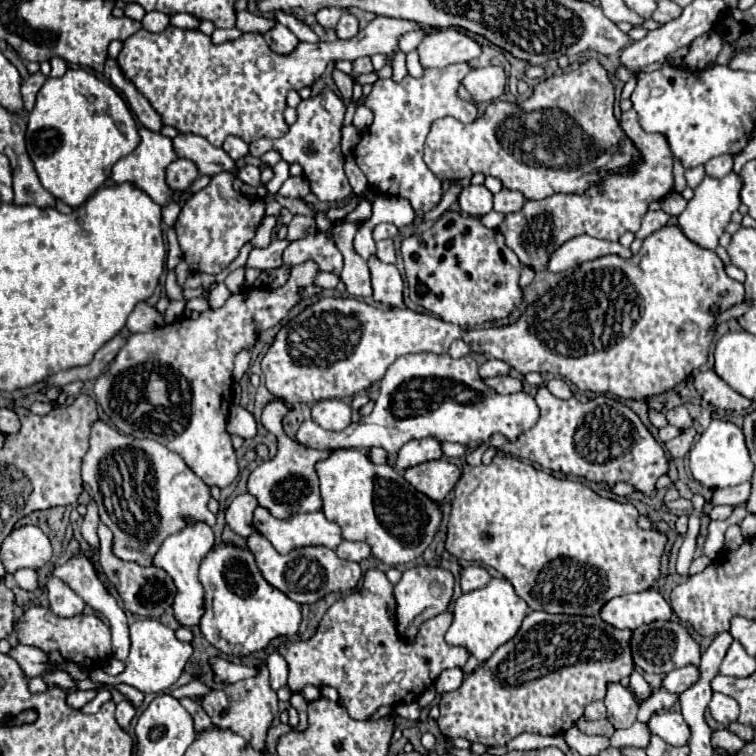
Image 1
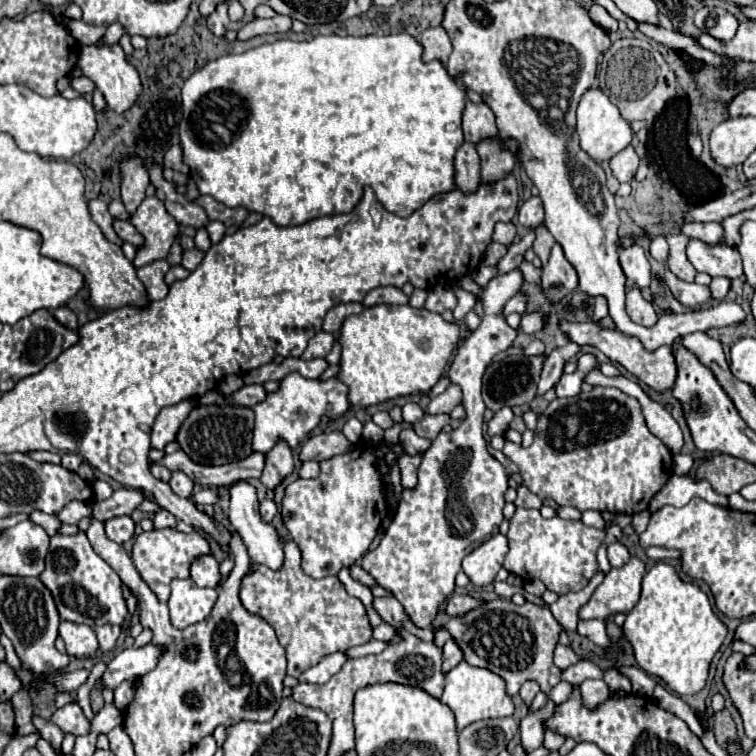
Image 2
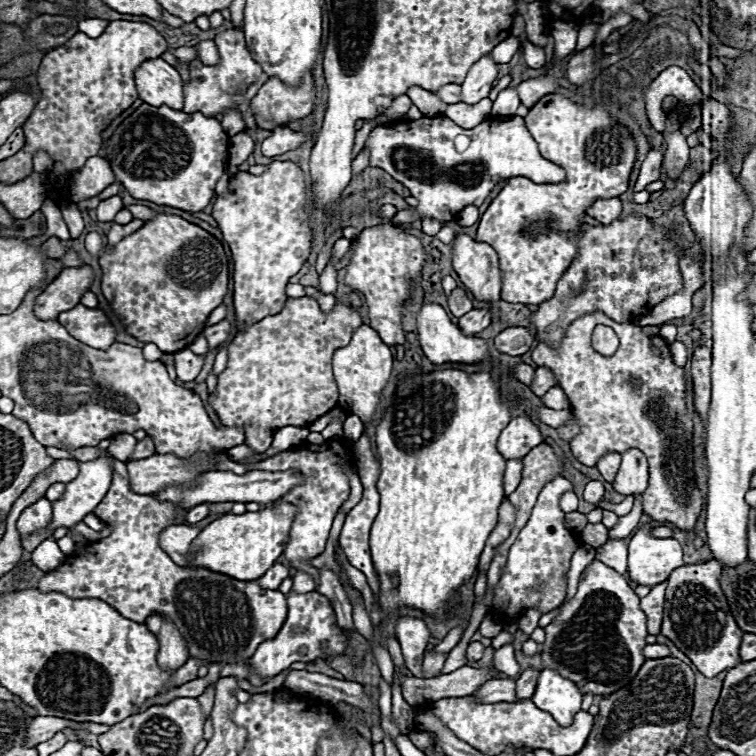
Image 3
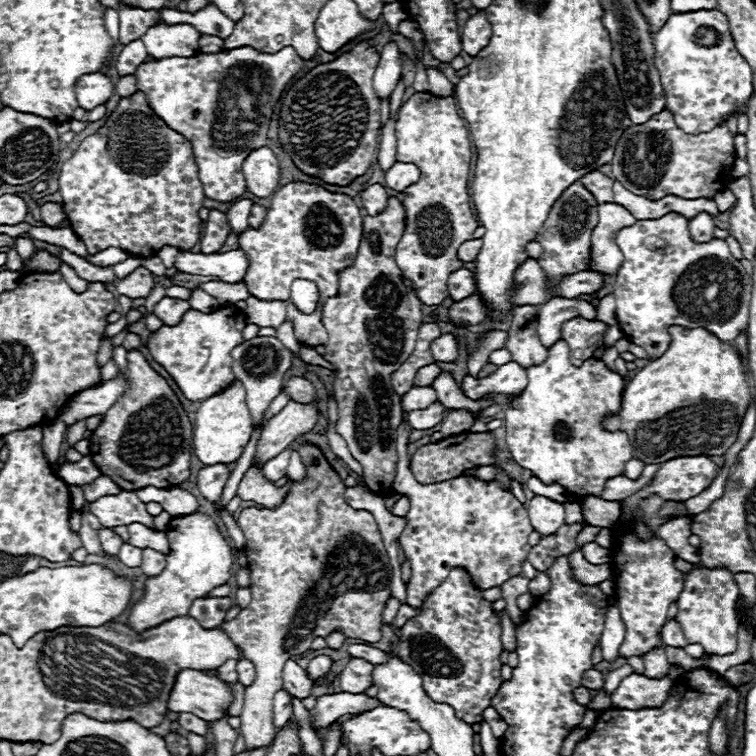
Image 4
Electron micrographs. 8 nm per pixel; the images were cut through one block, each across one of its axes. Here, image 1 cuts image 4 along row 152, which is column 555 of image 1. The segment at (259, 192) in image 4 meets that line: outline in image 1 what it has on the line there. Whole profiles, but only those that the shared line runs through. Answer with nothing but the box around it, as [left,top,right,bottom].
[546,234,632,274]

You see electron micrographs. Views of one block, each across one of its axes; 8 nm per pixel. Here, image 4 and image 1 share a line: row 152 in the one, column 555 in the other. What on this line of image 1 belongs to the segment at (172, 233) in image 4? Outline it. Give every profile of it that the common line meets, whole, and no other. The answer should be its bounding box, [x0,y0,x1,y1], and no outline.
[424,58,638,200]

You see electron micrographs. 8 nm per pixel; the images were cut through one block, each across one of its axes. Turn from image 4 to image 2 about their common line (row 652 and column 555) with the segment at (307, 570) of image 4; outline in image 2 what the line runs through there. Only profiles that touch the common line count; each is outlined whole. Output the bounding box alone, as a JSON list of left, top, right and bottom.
[542,244,578,304]

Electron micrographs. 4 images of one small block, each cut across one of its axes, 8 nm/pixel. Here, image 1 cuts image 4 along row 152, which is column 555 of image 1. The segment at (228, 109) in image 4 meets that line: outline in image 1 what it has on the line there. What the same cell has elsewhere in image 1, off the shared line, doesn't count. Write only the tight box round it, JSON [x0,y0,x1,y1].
[498,108,674,272]

